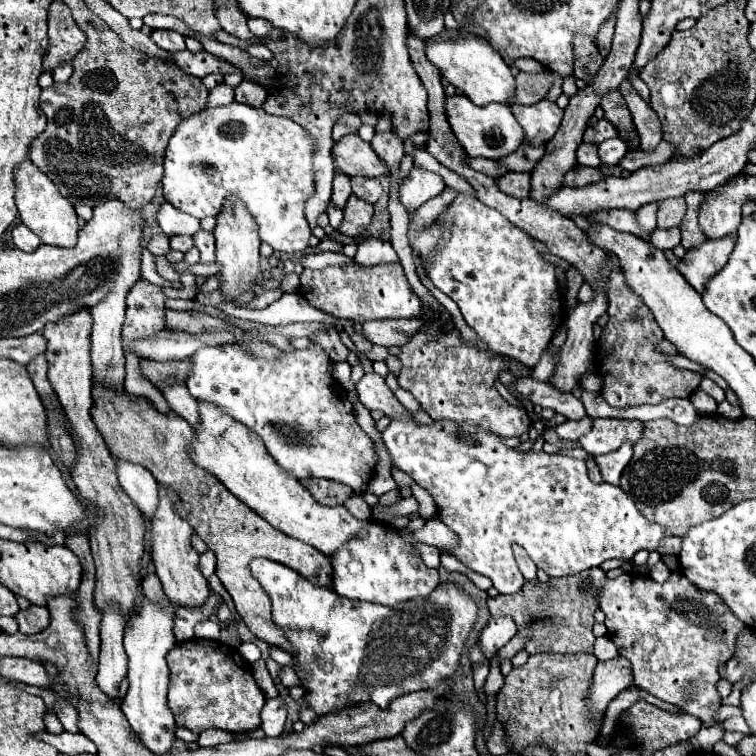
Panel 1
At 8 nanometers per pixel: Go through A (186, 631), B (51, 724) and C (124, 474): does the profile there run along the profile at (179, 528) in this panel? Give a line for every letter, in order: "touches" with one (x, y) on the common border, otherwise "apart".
A: touches (188, 607)
B: apart
C: touches (157, 503)

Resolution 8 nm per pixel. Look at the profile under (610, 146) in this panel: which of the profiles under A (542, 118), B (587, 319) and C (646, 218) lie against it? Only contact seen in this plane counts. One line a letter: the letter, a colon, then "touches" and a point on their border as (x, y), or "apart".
A: apart
B: apart
C: apart

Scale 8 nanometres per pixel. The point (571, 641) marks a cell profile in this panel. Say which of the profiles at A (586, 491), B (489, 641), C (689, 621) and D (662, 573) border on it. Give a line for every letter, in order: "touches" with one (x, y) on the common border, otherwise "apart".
A: touches (575, 573)
B: touches (511, 618)
C: touches (599, 591)
D: apart

